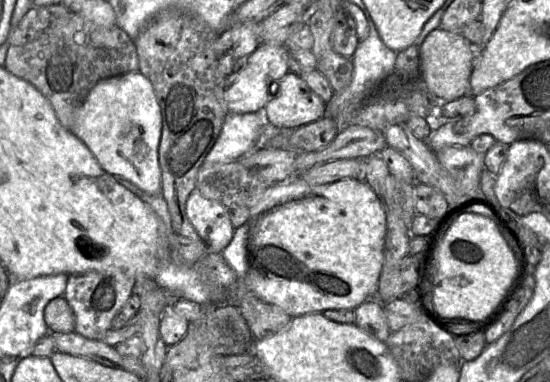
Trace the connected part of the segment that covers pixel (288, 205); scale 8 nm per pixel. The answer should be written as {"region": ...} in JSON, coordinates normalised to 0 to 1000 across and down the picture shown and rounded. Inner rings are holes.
{"region":[[[529,466],[493,490],[458,545],[449,579],[453,602],[447,636],[449,709],[444,741],[451,759],[478,791],[507,801],[531,830],[587,817],[600,809],[645,809],[684,770],[698,686],[698,641],[704,607],[702,550],[693,521],[660,471],[629,466],[593,484],[564,484],[547,466]]]}

